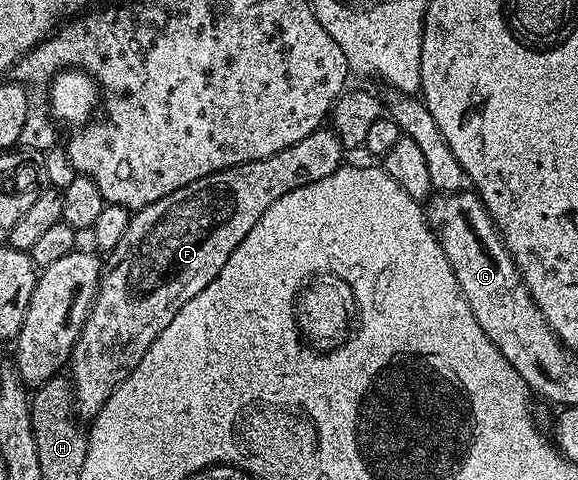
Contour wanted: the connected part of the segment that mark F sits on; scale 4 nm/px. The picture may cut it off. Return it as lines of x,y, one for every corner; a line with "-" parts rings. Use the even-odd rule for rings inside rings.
321,128
298,140
298,144
282,148
282,152
274,156
202,176
202,180
194,180
194,184
186,184
170,192
170,196
162,196
162,200
154,200
154,204
146,204
135,211
129,217
126,232
122,232
122,240
107,251
96,298
72,349
70,381
77,415
95,416
103,408
106,400
110,400
112,393
140,363
142,356
146,356
150,344
154,344
170,320
178,316
178,308
182,308
186,300
198,296
198,292
202,292
202,288
206,288
206,284
210,284
210,280
222,272
222,264
230,260
230,252
242,244
242,236
246,236
246,232
258,224
258,216
262,216
262,212
266,212
266,208
270,208
278,196
286,196
286,192
299,186
314,184
314,180
323,180
344,161
345,146
339,136
332,128

